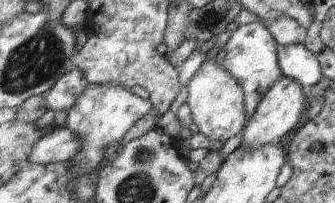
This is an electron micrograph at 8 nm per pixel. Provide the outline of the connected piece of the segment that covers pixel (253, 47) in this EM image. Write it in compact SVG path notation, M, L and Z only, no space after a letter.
M262 20L242 24L233 31L225 46L214 59L243 85L249 118L259 108L260 102L270 91L270 88L284 76L279 62L279 44L273 33L262 23Z

